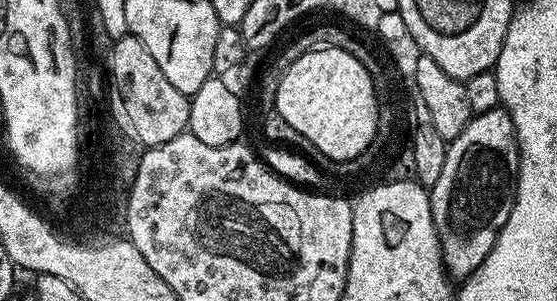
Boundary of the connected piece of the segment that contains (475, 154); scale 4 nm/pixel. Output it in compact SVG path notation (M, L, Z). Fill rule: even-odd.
M503 106L473 115L472 120L448 145L446 163L442 175L430 190L432 198L432 221L438 234L444 271L453 281L468 279L490 254L506 218L510 218L512 204L516 201L516 175L520 172L520 144L516 140L514 122Z

